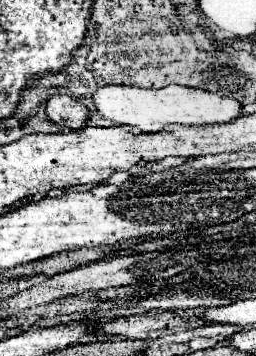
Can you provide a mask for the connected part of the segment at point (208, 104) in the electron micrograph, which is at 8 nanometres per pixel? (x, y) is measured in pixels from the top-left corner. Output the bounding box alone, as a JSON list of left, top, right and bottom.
[90,84,240,132]

